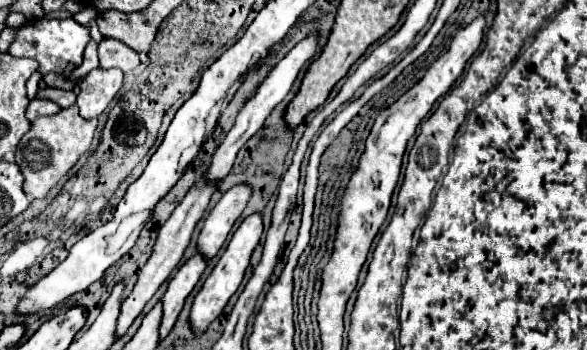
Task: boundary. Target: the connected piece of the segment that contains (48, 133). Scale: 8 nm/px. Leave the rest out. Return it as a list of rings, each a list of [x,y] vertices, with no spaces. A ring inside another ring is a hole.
[[[76,105],[62,109],[50,117],[38,117],[32,123],[32,129],[22,137],[16,151],[16,163],[24,175],[24,193],[30,195],[32,199],[44,199],[48,191],[90,149],[96,125],[98,125],[98,119],[84,119],[78,113]]]

